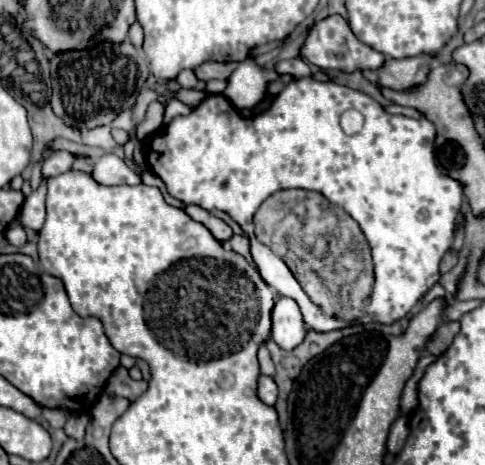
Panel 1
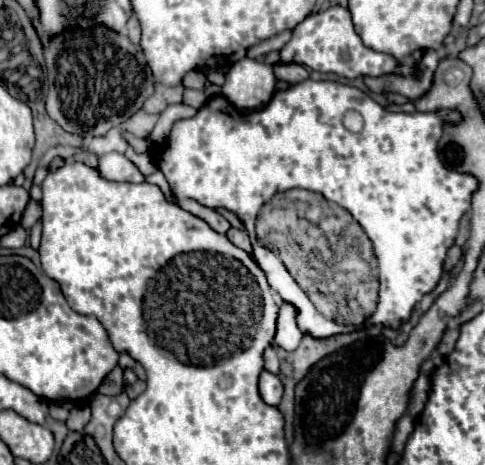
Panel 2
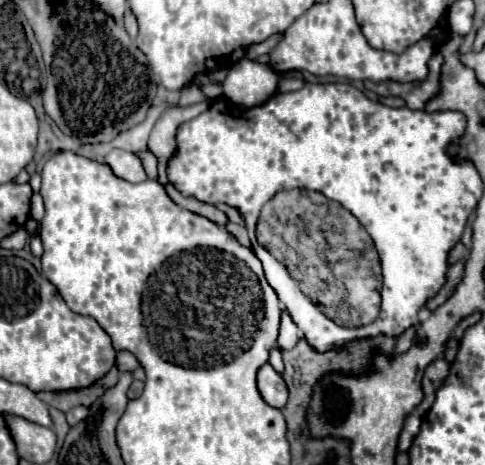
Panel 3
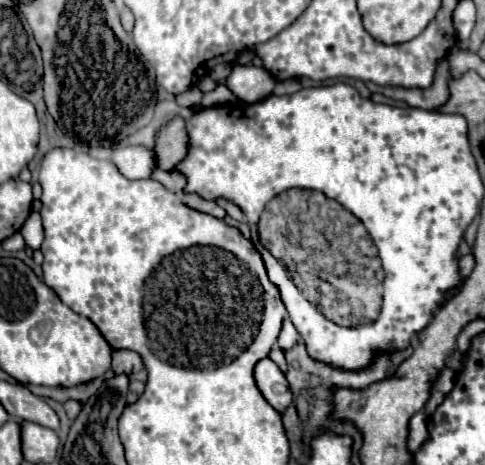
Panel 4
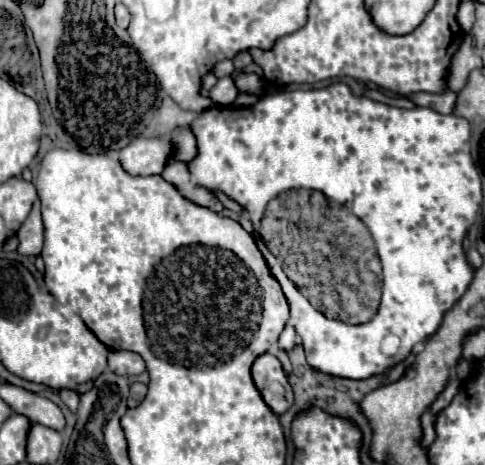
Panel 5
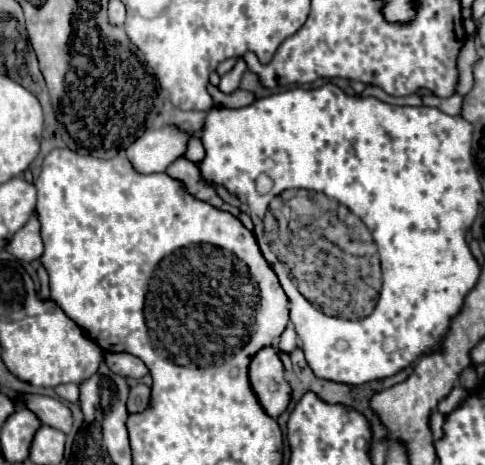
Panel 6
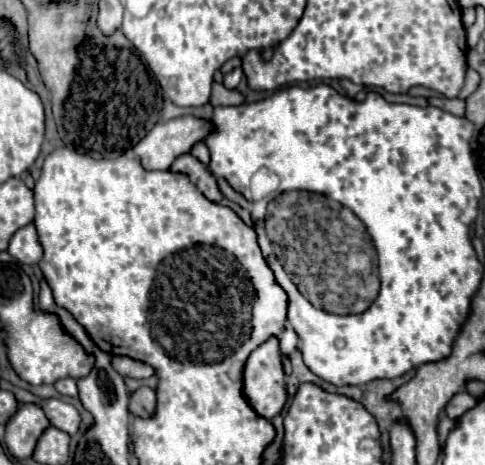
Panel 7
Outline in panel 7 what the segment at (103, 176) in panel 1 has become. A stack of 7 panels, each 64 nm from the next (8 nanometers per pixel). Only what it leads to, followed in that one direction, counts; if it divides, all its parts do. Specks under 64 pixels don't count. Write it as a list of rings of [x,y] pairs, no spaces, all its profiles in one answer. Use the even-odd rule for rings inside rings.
[[[182,116],[168,122],[158,122],[140,144],[134,146],[134,154],[148,170],[168,170],[176,156],[190,152],[192,144],[204,140],[212,130],[208,120],[194,116]]]

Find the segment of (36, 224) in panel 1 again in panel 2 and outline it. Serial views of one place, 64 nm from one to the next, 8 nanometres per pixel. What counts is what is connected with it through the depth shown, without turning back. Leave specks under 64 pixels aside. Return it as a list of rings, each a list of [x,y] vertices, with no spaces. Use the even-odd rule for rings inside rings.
[[[32,200],[28,202],[28,208],[24,210],[24,216],[20,220],[20,226],[24,226],[26,230],[30,230],[38,220],[42,218],[42,204],[38,200]]]

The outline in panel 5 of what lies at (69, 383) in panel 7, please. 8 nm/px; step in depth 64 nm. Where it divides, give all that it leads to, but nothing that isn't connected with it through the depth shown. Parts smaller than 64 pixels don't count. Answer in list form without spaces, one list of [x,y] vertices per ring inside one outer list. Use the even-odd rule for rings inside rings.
[[[62,390],[62,392],[60,392],[60,398],[62,398],[62,402],[68,406],[70,412],[76,412],[76,410],[78,410],[80,396],[78,396],[76,392],[72,392],[72,390]]]

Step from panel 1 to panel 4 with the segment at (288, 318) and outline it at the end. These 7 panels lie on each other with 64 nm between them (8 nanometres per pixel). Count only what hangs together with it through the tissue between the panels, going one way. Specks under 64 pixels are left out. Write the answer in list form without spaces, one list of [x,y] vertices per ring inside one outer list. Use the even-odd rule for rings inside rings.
[[[286,318],[284,320],[284,324],[282,324],[282,330],[280,330],[280,336],[278,336],[278,344],[280,344],[280,348],[282,350],[290,350],[296,342],[298,342],[298,332],[296,332],[296,328],[294,328],[294,324]]]

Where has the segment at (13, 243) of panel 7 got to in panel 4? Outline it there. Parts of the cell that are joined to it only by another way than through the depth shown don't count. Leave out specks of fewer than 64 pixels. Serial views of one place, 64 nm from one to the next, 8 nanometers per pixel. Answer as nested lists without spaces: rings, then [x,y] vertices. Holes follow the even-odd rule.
[[[32,212],[32,214],[28,216],[28,220],[24,222],[24,226],[22,226],[20,232],[22,232],[22,236],[24,236],[24,240],[26,240],[26,244],[28,244],[30,248],[40,248],[42,238],[44,238],[40,214],[38,214],[38,212]]]

